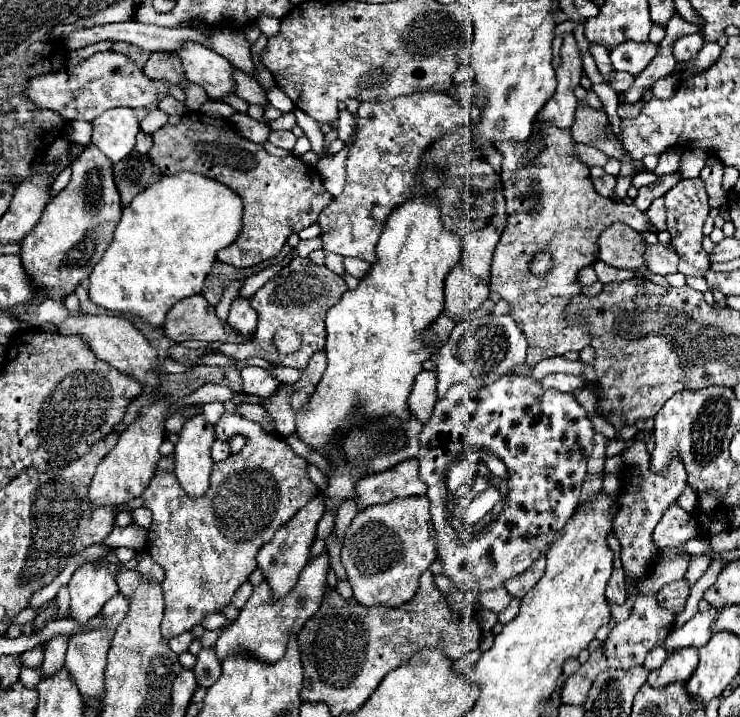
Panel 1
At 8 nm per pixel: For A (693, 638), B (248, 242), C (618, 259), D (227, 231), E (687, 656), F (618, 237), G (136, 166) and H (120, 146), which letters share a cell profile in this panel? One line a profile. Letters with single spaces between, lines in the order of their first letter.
A
B
C F
D
E
G
H

